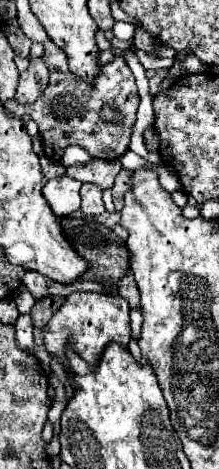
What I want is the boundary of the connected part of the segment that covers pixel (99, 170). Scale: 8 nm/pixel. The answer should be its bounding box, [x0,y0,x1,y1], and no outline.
[65,159,123,190]

